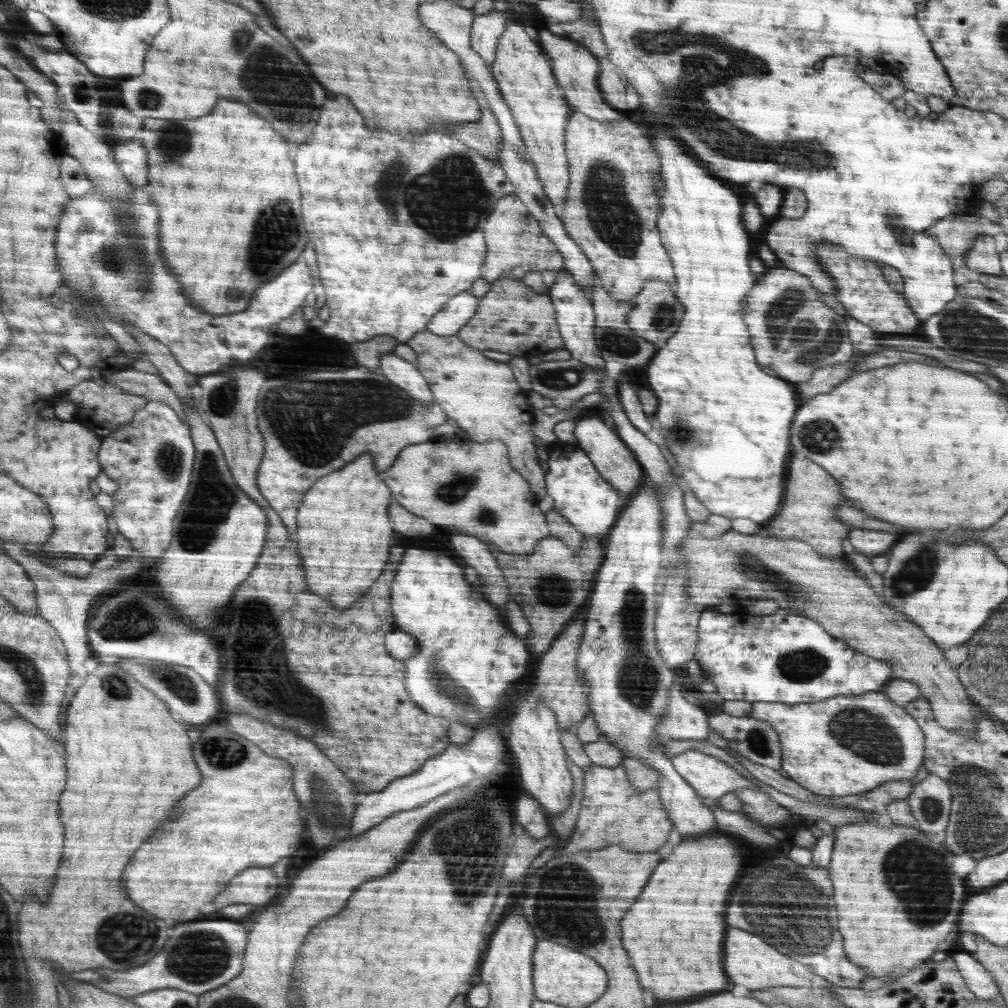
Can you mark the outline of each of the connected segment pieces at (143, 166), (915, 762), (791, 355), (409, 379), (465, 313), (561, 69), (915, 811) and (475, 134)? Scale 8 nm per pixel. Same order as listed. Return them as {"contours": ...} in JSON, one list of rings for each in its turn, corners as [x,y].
{"contours":[[[[125,141],[114,144],[116,162],[120,165],[126,178],[133,186],[147,186],[150,184],[150,156],[144,148],[144,142]]],[[[882,690],[859,695],[838,694],[835,697],[826,698],[823,701],[802,703],[799,705],[786,705],[776,702],[753,702],[752,711],[749,716],[758,718],[762,722],[768,722],[778,732],[783,748],[782,767],[788,773],[787,778],[819,795],[846,796],[848,794],[861,794],[884,784],[884,782],[890,782],[890,780],[910,780],[910,778],[916,776],[918,768],[926,760],[926,735],[919,726],[918,720],[913,715],[908,714],[904,707],[892,702]]],[[[784,264],[767,270],[756,282],[756,290],[748,294],[748,302],[744,302],[744,314],[752,322],[752,338],[758,338],[756,354],[760,354],[760,364],[770,366],[784,380],[808,382],[816,370],[847,362],[855,352],[848,337],[846,316],[824,304],[821,292],[812,288],[807,275]]],[[[394,354],[385,355],[380,360],[380,373],[396,383],[396,386],[399,386],[422,407],[432,407],[435,404],[428,383],[424,380],[422,373],[410,362],[401,360]]],[[[470,291],[452,297],[440,312],[431,318],[427,331],[440,337],[456,335],[472,318],[478,304],[478,299]]],[[[543,20],[538,24],[537,40],[544,47],[544,52],[548,54],[548,58],[552,58],[552,66],[555,69],[556,78],[559,79],[561,87],[567,91],[568,102],[572,102],[572,110],[582,112],[588,115],[588,118],[594,118],[598,122],[614,124],[620,122],[626,113],[620,110],[610,108],[610,104],[604,104],[604,99],[600,90],[598,90],[598,63],[596,57],[580,42],[570,42],[564,40],[564,35],[554,36],[545,26]]],[[[930,774],[914,785],[907,796],[911,814],[920,823],[920,830],[930,835],[946,830],[952,801],[948,784],[936,774]]],[[[484,110],[484,118],[480,122],[456,126],[454,130],[450,130],[450,134],[466,146],[478,150],[484,158],[500,165],[499,152],[503,135],[500,132],[499,124],[496,124],[494,116],[490,114],[490,110]]]]}

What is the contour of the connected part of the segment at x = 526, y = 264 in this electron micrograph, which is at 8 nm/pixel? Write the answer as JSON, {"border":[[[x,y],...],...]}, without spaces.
{"border":[[[514,194],[499,198],[495,212],[491,213],[486,224],[487,260],[484,261],[484,280],[492,283],[502,274],[521,278],[528,272],[542,270],[562,270],[564,260],[556,244],[542,232],[538,222],[532,218],[524,203]]]}

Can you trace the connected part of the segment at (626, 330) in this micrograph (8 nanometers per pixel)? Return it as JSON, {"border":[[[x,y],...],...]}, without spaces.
{"border":[[[594,272],[594,284],[590,293],[593,311],[595,312],[595,340],[600,348],[602,359],[609,367],[609,373],[615,377],[623,374],[625,367],[642,368],[649,365],[652,358],[659,352],[660,345],[648,342],[636,336],[626,323],[626,314],[632,310],[632,304],[626,300],[612,300],[610,294],[604,290],[600,276]]]}

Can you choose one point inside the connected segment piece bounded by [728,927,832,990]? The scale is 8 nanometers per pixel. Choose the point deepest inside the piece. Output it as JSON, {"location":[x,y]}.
{"location":[751,962]}

